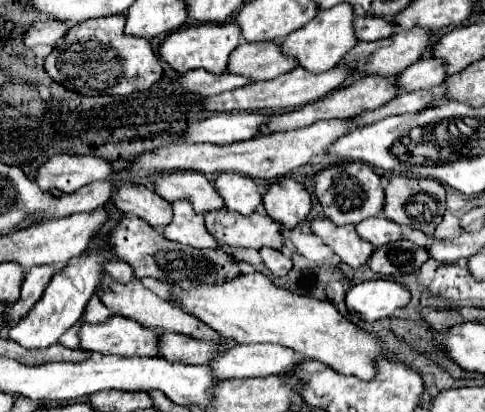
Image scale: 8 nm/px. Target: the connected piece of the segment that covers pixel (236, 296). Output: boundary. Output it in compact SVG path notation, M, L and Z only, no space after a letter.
M253 270L229 282L191 284L187 290L171 290L169 300L237 344L279 344L305 358L319 360L341 374L359 376L361 380L375 376L375 358L383 356L381 342L345 320L331 302L293 294Z

